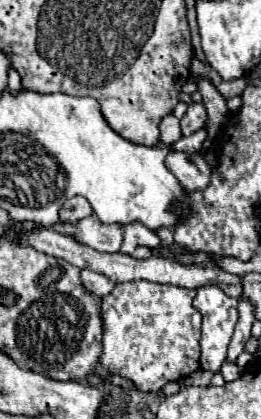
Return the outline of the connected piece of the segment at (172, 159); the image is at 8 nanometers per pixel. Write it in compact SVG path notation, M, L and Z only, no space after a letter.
M169 151L165 163L167 163L167 169L179 179L183 189L195 191L195 189L205 189L209 185L211 169L207 161L201 157L201 153L189 155L179 151Z

